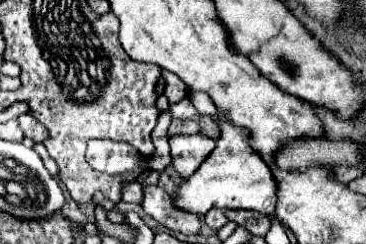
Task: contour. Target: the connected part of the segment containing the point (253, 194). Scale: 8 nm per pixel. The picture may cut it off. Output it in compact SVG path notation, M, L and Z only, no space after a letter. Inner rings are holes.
M191 92L191 102L201 114L211 114L221 122L221 138L207 160L197 168L197 172L185 180L173 194L173 202L181 210L193 214L205 214L211 208L243 208L257 210L263 214L275 214L277 206L277 180L271 166L249 146L249 130L235 126L227 120L227 114L211 100L207 92Z

